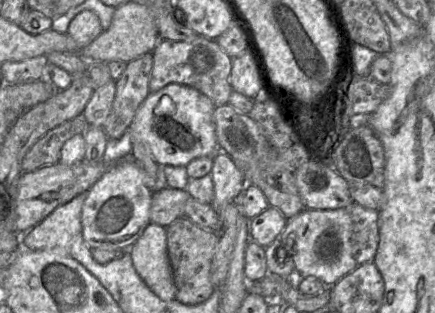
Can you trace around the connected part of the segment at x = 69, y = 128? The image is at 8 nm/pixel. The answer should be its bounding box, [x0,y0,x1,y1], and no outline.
[22,115,87,172]

